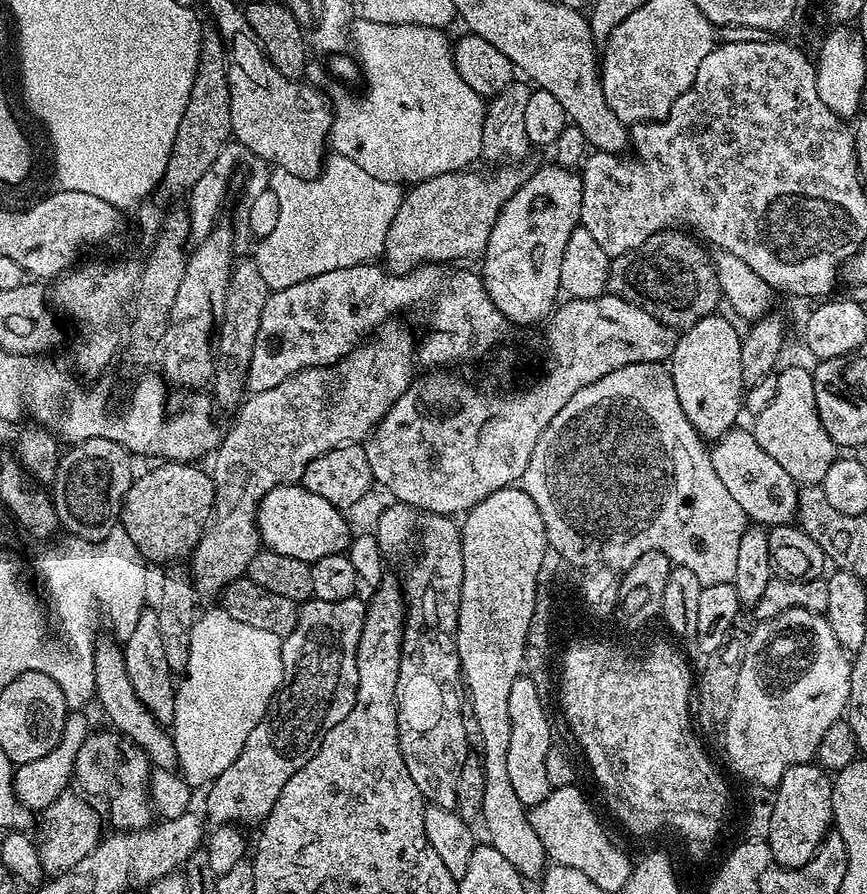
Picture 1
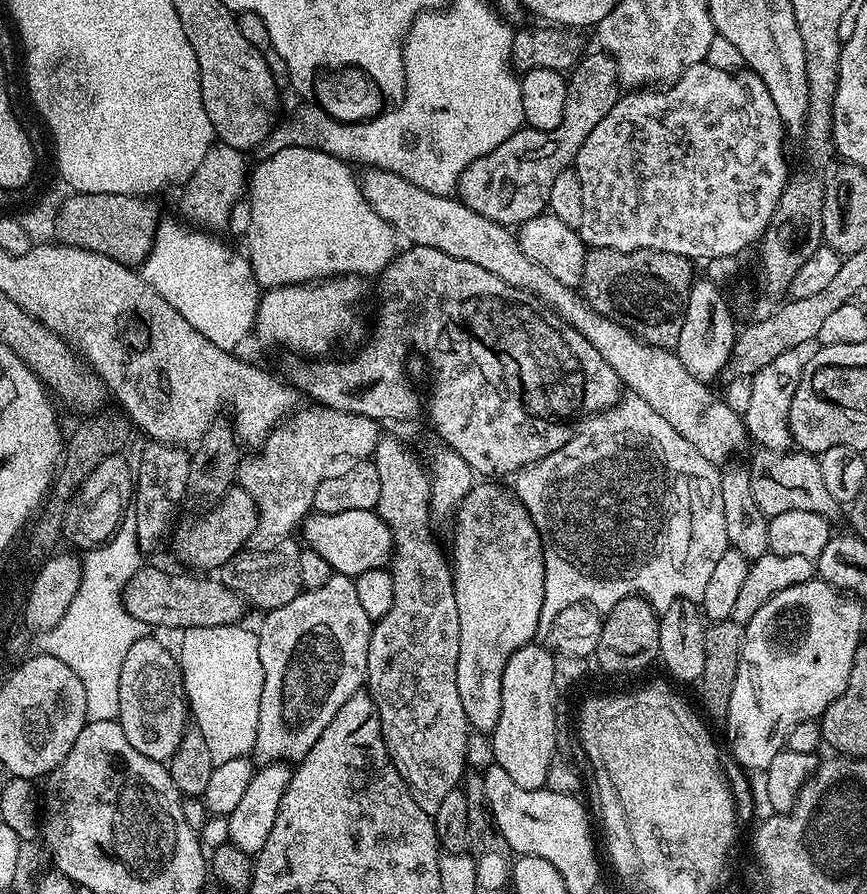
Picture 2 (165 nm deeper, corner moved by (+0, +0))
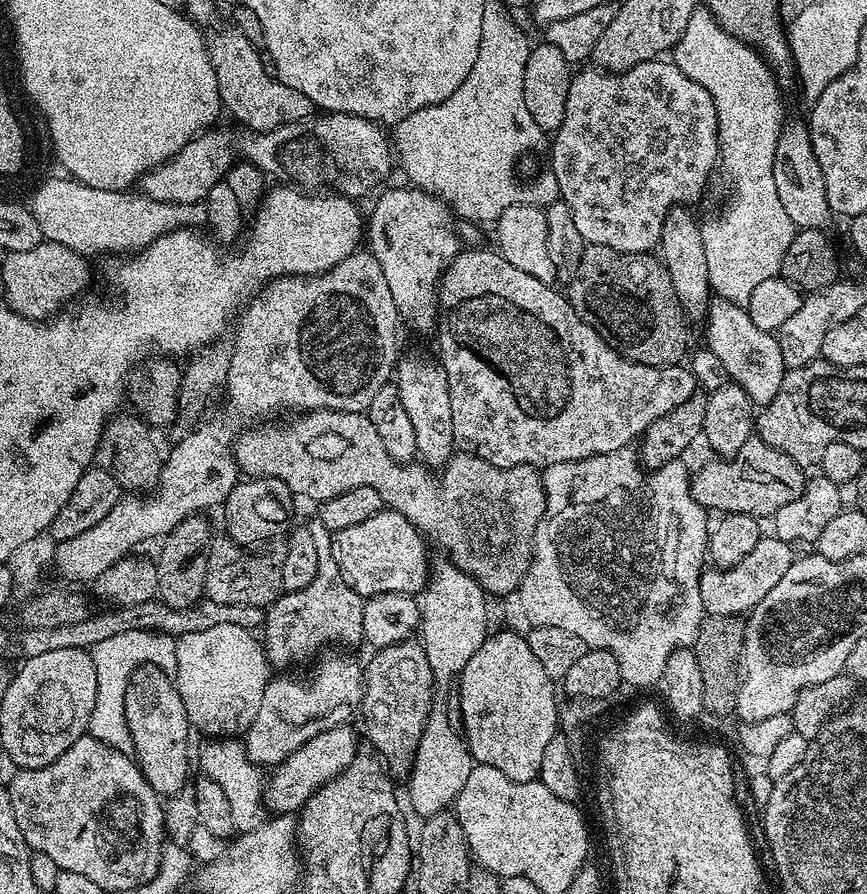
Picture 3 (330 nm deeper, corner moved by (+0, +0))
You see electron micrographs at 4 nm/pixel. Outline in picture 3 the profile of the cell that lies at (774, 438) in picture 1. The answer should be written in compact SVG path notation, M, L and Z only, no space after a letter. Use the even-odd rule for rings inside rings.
M721 299L709 303L704 326L704 336L708 339L705 340L706 346L722 361L722 366L726 366L726 373L734 383L746 390L753 405L765 406L771 403L782 386L786 371L779 339L773 333L758 330L743 307Z

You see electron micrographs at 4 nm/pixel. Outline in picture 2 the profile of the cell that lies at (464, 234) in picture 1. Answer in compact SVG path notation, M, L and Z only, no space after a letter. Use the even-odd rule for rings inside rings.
M595 51L581 56L574 71L567 77L566 110L564 121L559 126L549 132L525 126L506 138L502 146L466 166L460 176L458 199L470 206L470 210L482 214L482 218L490 218L490 222L519 226L547 209L550 190L558 174L569 171L575 165L578 150L582 150L582 142L590 138L590 130L594 130L594 126L610 114L622 95L615 62L607 52Z

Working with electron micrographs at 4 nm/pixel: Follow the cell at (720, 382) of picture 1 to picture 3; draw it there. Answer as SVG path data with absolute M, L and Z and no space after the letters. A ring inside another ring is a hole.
M677 206L668 211L660 242L659 255L670 274L670 282L674 282L674 294L678 294L678 302L684 308L684 315L689 321L703 321L708 314L708 305L714 293L710 284L709 271L706 268L705 247L702 242L703 230L701 221L691 207Z

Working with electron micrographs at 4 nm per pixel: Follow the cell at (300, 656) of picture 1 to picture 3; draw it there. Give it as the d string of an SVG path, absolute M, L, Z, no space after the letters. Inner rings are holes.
M318 518L307 521L310 534L314 534L314 546L318 546L318 566L320 573L306 586L297 592L284 592L276 601L268 605L262 629L264 654L269 665L276 670L288 670L291 664L299 660L308 660L323 644L337 640L340 644L360 644L362 634L362 610L365 597L359 596L342 578L334 562L332 533L322 526Z

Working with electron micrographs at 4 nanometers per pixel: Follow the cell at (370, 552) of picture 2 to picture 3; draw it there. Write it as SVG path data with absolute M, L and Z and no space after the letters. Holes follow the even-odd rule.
M385 510L374 514L374 518L366 518L366 522L358 522L358 526L350 526L341 532L332 533L332 549L334 562L350 590L359 596L369 597L378 594L406 594L416 596L423 592L428 584L430 559L424 549L425 537L400 512Z

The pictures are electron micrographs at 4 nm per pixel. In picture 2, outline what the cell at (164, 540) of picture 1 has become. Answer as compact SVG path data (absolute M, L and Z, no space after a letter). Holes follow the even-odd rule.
M239 486L228 489L227 496L223 500L211 505L205 516L192 520L184 525L176 534L174 546L177 556L188 564L193 564L193 569L218 570L230 558L245 551L248 539L256 536L256 523L258 522L258 510L254 498L246 494L246 490Z

